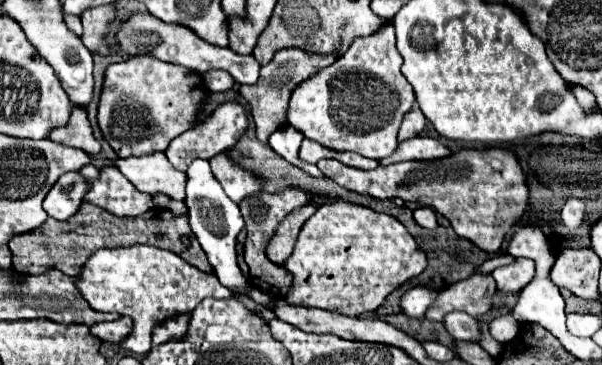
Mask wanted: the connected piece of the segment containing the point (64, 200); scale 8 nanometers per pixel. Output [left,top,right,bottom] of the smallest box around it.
[43,171,87,221]

